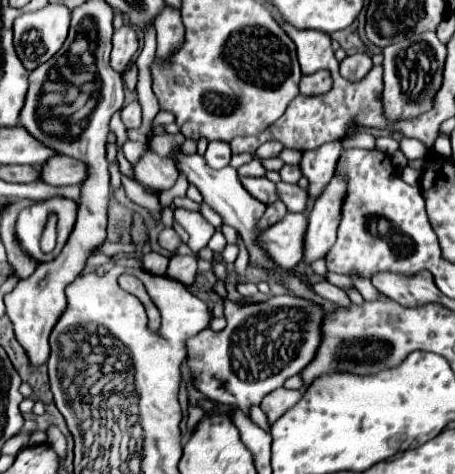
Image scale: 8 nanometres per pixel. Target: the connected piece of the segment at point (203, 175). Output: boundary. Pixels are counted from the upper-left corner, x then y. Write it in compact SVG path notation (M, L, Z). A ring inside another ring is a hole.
M179 155L179 163L177 163L177 169L181 173L187 175L189 183L193 183L201 195L203 195L203 201L207 205L211 205L221 217L223 217L223 223L231 225L237 229L237 233L243 237L247 249L249 249L249 255L251 255L251 263L253 263L253 239L255 239L255 217L263 215L265 213L265 205L261 201L257 201L251 193L245 191L245 187L241 185L239 177L237 177L237 171L233 167L223 167L219 171L207 167L205 159L201 155Z

